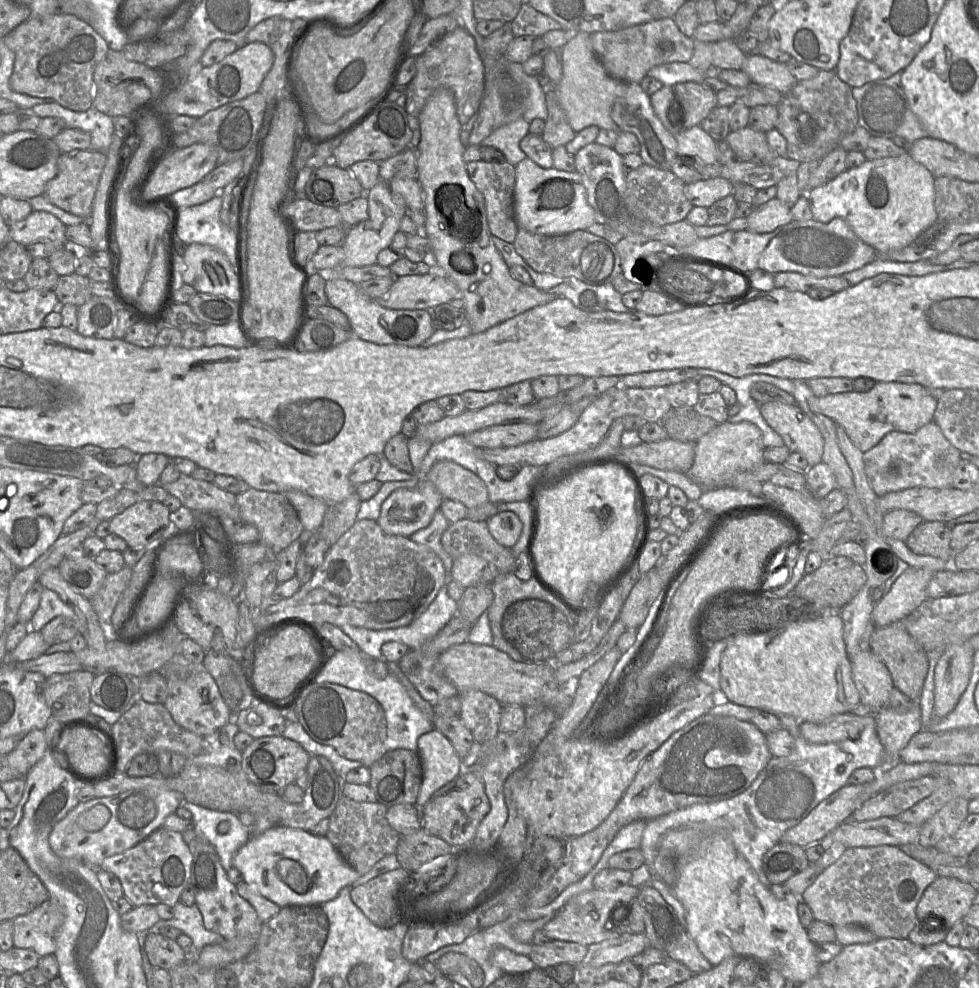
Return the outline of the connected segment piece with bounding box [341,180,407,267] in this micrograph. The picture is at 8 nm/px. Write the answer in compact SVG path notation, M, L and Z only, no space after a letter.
M379 180L365 192L368 200L368 218L355 226L348 227L342 243L344 259L341 267L362 267L376 263L380 251L390 247L400 222L406 214L404 200L397 193L391 193L389 183Z

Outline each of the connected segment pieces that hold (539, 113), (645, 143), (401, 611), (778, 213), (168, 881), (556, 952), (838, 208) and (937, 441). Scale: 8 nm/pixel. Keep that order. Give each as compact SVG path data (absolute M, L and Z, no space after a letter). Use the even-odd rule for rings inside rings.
M509 63L509 69L517 76L528 91L526 109L523 114L525 121L530 123L534 119L546 120L547 106L546 95L543 92L536 76L527 75L521 63Z
M577 32L570 36L568 42L561 49L561 61L562 78L554 89L557 100L574 132L577 133L586 127L597 126L600 129L612 130L616 133L632 133L639 141L639 155L645 164L662 170L670 170L673 161L678 156L676 137L663 126L656 116L650 96L642 90L640 83L624 82L609 76L596 58L590 34L586 32Z
M368 519L357 520L354 525L349 530L347 530L334 545L329 548L324 561L318 568L314 570L313 577L308 583L303 584L299 591L296 592L292 597L270 605L265 609L264 613L259 618L259 628L279 620L285 620L289 618L300 618L317 624L330 623L338 627L351 625L373 630L399 628L411 624L428 608L428 606L437 596L444 582L445 568L443 562L432 549L425 545L415 543L409 537L385 534L378 525L377 521Z
M775 197L755 207L747 221L747 231L764 234L790 223L793 217L791 208Z
M163 828L126 851L103 860L99 869L114 874L121 882L124 896L133 905L166 904L174 907L190 881L192 854L182 834Z
M550 940L542 945L532 944L528 957L534 962L536 968L544 970L561 963L579 965L583 963L587 950L587 946L578 943Z
M907 152L898 157L882 158L877 160L866 160L862 165L856 168L847 169L838 175L830 182L812 188L807 191L807 198L811 205L813 219L821 222L828 223L834 218L843 219L853 232L866 244L873 247L878 253L888 253L890 251L898 250L908 246L912 243L923 231L932 226L938 219L937 212L934 206L935 200L935 188L934 188L935 177L921 164L916 162L911 155Z
M934 421L915 433L891 431L877 445L863 452L864 470L878 497L916 486L952 487L953 469L961 459L961 451L949 442Z

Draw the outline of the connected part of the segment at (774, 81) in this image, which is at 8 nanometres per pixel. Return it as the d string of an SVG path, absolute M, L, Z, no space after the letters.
M756 52L747 55L741 70L751 78L753 83L772 87L782 94L788 92L798 82L787 63L773 61Z

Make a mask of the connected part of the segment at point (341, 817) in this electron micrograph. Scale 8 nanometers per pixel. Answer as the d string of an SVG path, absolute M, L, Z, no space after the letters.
M346 796L340 797L329 817L327 839L342 858L360 875L367 873L384 856L396 853L400 834L386 819L388 808L380 802L357 802Z

